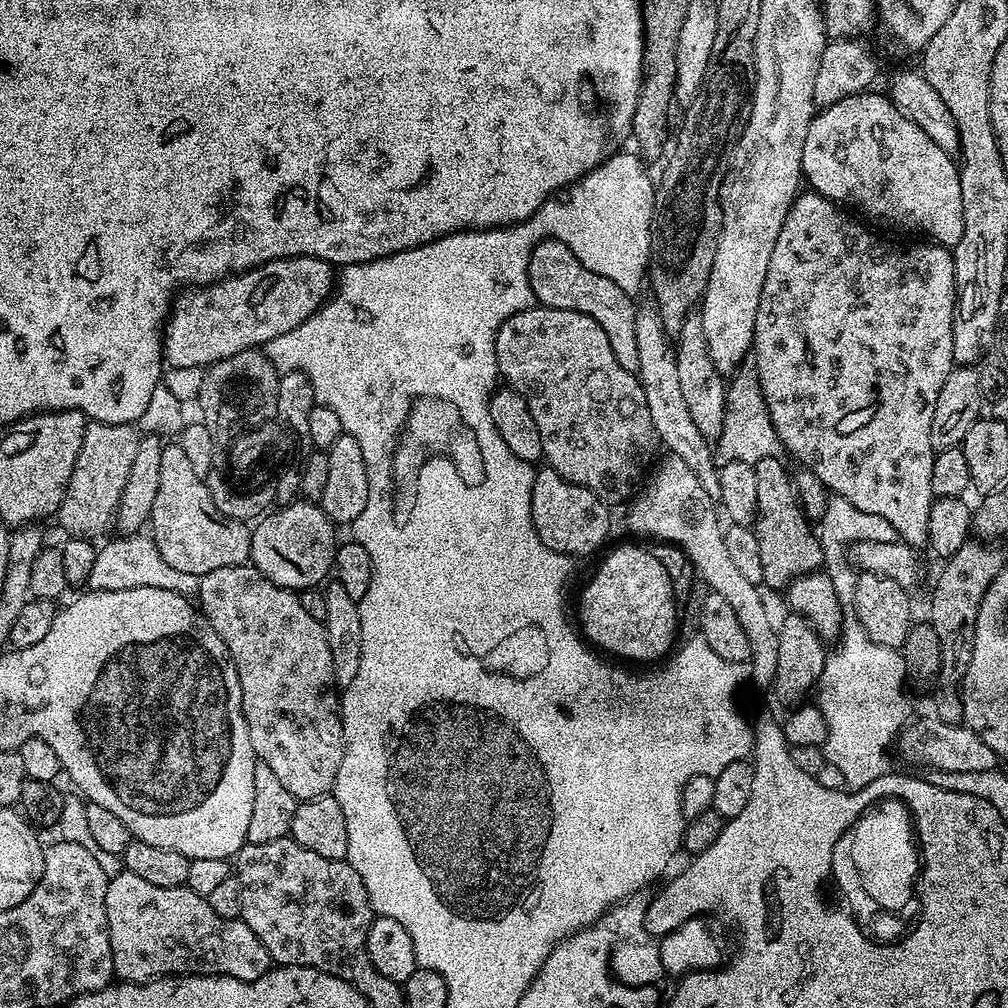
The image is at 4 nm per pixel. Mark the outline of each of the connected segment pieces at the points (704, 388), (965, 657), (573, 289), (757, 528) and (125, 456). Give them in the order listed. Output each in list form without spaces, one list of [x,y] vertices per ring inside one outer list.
[[[698,314],[690,315],[686,322],[682,322],[674,347],[678,362],[678,383],[682,385],[682,398],[686,398],[686,410],[690,410],[690,418],[694,418],[694,426],[698,426],[705,440],[719,441],[724,417],[726,380],[710,358],[710,346],[702,330],[702,318]]]
[[[969,540],[958,553],[949,557],[939,574],[930,598],[928,623],[938,637],[940,668],[935,686],[952,688],[962,692],[965,674],[968,673],[973,654],[973,638],[976,636],[977,614],[982,598],[993,578],[1006,566],[1000,547],[978,540]]]
[[[540,240],[532,247],[532,252],[528,255],[528,277],[530,278],[530,290],[537,305],[558,310],[578,310],[594,318],[594,322],[602,326],[606,338],[610,338],[610,350],[614,350],[614,358],[618,358],[618,366],[622,366],[622,370],[636,373],[638,370],[638,337],[636,337],[634,326],[638,309],[632,305],[633,297],[626,290],[622,290],[622,286],[610,282],[610,278],[602,278],[602,274],[598,274],[595,267],[578,262],[575,252],[571,252],[561,240]]]
[[[775,456],[762,458],[762,462],[752,465],[754,482],[758,482],[754,531],[762,557],[763,583],[780,590],[787,589],[788,583],[800,576],[824,568],[824,551],[813,525],[801,508],[793,477],[784,469],[784,462],[781,457]]]
[[[89,423],[58,513],[58,521],[69,537],[97,538],[108,527],[113,527],[122,490],[126,490],[126,478],[130,478],[130,466],[134,466],[134,454],[138,454],[140,442],[141,437],[133,425]]]

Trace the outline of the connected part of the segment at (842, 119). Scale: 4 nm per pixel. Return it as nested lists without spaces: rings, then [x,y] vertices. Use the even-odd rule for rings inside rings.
[[[876,90],[859,92],[857,96],[842,98],[838,102],[821,107],[813,115],[810,130],[806,130],[806,146],[802,146],[802,176],[811,191],[822,194],[827,200],[833,200],[835,204],[847,206],[849,209],[857,208],[861,212],[861,214],[859,213],[861,217],[869,216],[876,224],[885,224],[886,227],[897,228],[900,232],[921,232],[924,235],[921,237],[942,244],[949,250],[955,249],[956,244],[962,238],[964,207],[962,206],[962,186],[957,161],[949,153],[944,152],[942,146],[938,146],[938,142],[931,140],[930,134],[926,134],[926,130],[922,130],[922,126],[914,126],[914,122],[910,122],[910,118],[903,116],[893,106],[887,95],[879,96]]]

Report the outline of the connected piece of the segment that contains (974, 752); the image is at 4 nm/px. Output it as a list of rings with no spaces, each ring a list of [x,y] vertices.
[[[927,714],[921,720],[909,719],[900,729],[894,745],[895,751],[900,751],[900,756],[908,764],[921,764],[924,770],[934,772],[953,772],[963,776],[975,774],[988,774],[998,764],[998,757],[974,730],[970,730],[967,724],[951,724],[942,722],[934,714]]]

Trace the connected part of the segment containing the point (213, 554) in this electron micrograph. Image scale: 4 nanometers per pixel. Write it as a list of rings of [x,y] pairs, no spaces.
[[[179,442],[164,444],[162,467],[158,475],[158,494],[154,494],[150,535],[158,546],[158,554],[162,554],[162,558],[166,558],[174,570],[202,577],[222,566],[249,563],[252,555],[249,525],[245,521],[224,516],[222,510],[214,506],[205,477],[194,474]]]

